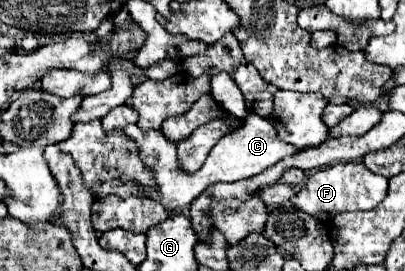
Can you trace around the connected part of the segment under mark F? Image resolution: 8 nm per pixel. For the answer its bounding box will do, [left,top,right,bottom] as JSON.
[292,161,388,223]

